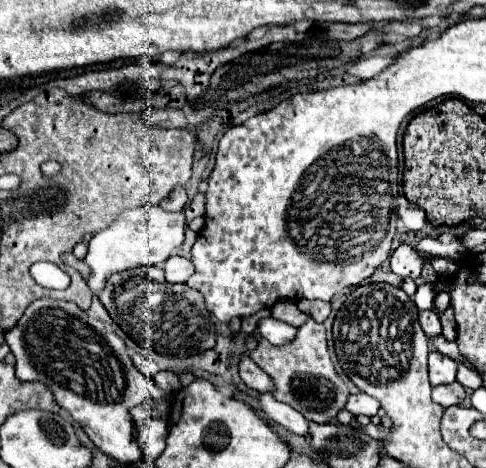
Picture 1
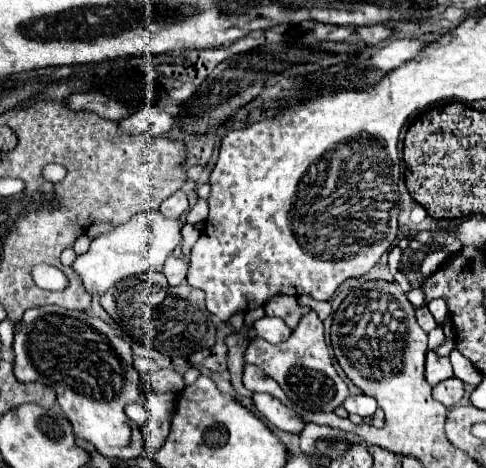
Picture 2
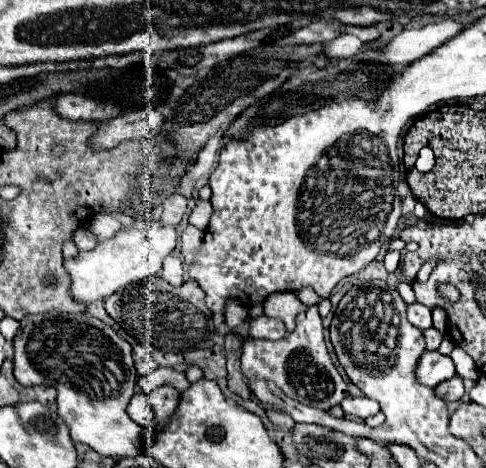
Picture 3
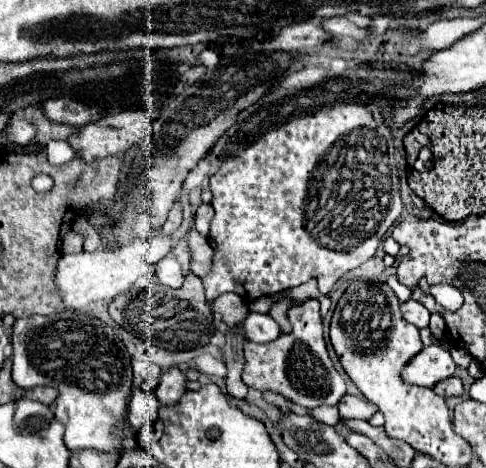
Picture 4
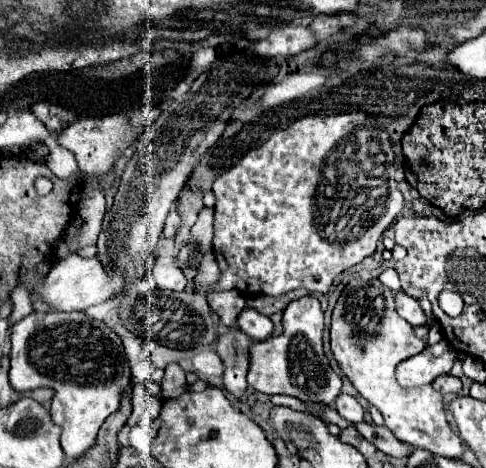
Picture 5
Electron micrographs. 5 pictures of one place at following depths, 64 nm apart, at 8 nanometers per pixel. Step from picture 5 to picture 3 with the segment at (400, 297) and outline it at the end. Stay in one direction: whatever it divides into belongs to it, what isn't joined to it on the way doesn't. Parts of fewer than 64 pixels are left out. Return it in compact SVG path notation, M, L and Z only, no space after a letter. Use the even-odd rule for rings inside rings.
M418 302L408 304L406 314L408 314L408 322L414 324L416 328L420 328L420 330L426 330L426 328L432 326L432 314L430 314L430 310L426 306L418 304Z

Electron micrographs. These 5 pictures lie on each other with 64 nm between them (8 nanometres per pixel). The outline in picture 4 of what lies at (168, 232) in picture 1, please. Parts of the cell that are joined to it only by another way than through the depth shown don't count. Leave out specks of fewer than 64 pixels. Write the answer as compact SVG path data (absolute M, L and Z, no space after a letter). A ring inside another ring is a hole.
M156 234L150 240L134 240L120 250L96 250L92 254L78 252L78 254L62 254L58 268L56 268L56 290L64 302L66 310L82 312L92 302L104 300L112 302L118 294L130 290L130 286L144 276L156 274L156 264L170 252L172 242L168 236Z

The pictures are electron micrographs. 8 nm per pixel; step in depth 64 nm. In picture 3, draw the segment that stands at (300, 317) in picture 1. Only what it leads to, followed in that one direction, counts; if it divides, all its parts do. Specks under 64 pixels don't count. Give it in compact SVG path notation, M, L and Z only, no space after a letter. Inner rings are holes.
M288 292L288 294L272 294L266 298L264 302L264 308L266 308L266 316L272 316L272 318L280 318L284 324L286 324L286 330L292 332L296 322L296 314L302 312L306 306L296 298L294 292Z

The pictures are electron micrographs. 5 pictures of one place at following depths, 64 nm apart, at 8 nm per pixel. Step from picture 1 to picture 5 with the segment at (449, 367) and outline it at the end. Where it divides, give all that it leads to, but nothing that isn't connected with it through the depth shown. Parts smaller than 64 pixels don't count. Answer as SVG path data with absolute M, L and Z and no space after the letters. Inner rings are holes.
M440 340L438 344L426 346L424 352L400 362L396 368L396 378L404 388L430 384L432 378L450 372L454 358L456 350L452 348L452 344Z

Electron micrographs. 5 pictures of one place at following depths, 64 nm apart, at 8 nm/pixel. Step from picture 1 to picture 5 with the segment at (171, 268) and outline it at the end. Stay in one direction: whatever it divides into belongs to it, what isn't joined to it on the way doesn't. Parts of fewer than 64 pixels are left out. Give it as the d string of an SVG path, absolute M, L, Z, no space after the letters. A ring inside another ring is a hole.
M158 256L152 274L160 290L182 290L186 286L186 278L172 256Z

